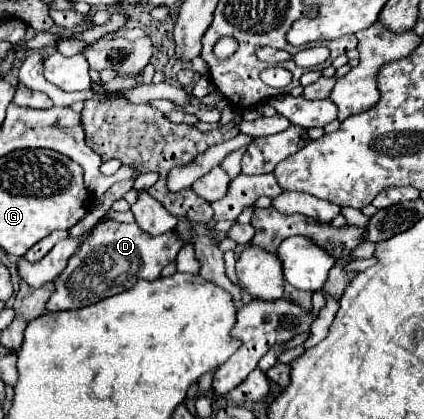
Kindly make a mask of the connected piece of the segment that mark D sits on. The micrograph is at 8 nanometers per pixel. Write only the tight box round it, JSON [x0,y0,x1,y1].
[47,221,185,311]

